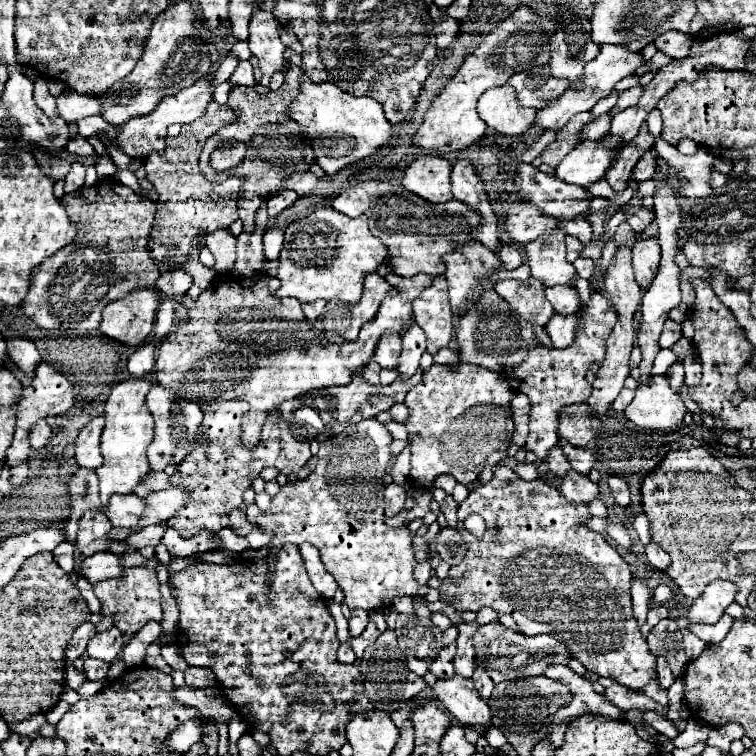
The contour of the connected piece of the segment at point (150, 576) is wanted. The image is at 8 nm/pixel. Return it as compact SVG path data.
M144 566L124 568L124 576L118 579L108 579L94 586L94 594L102 604L102 614L114 616L114 624L124 632L124 634L136 634L146 622L162 620L162 608L160 608L160 590L158 590L158 580L156 572Z

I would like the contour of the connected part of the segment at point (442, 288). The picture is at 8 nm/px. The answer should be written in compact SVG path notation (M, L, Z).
M436 276L432 286L426 288L412 304L414 320L426 334L426 350L430 354L436 354L440 348L448 346L452 336L452 312L446 288L446 280Z

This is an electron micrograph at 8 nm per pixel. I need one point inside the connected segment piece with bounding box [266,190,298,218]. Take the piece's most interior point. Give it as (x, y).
(281, 201)

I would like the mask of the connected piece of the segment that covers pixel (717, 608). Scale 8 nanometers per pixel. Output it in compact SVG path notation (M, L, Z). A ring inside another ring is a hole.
M726 580L710 582L700 598L694 600L690 610L686 612L686 620L690 624L716 624L724 614L726 606L734 602L734 584Z

